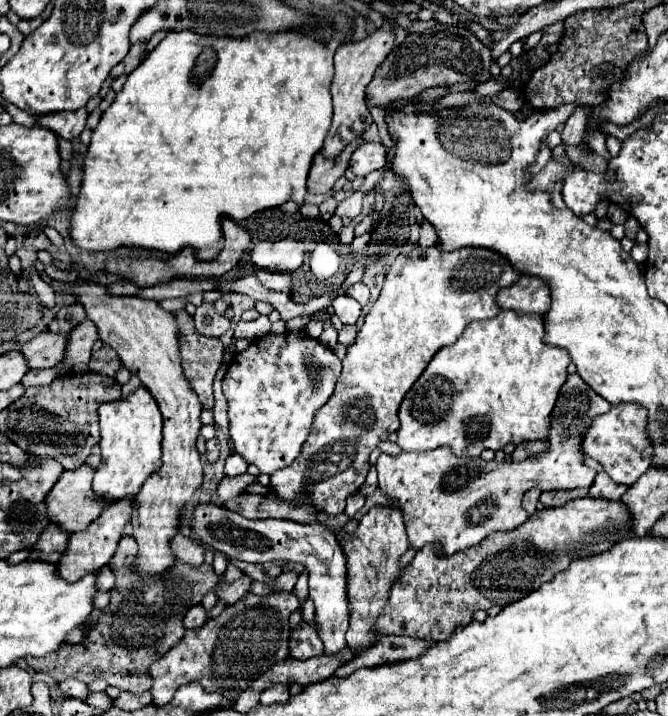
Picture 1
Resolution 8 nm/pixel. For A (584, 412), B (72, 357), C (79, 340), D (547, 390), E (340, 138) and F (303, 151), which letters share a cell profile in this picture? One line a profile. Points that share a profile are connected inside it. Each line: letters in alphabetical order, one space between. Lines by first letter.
A
B C
D
E
F

